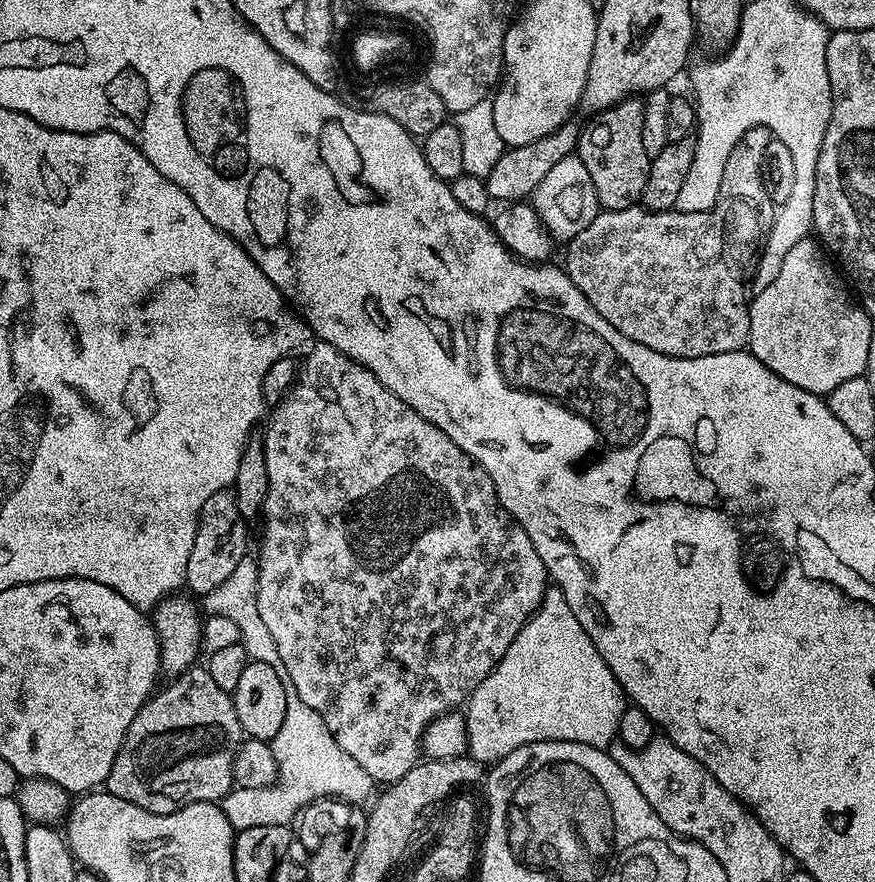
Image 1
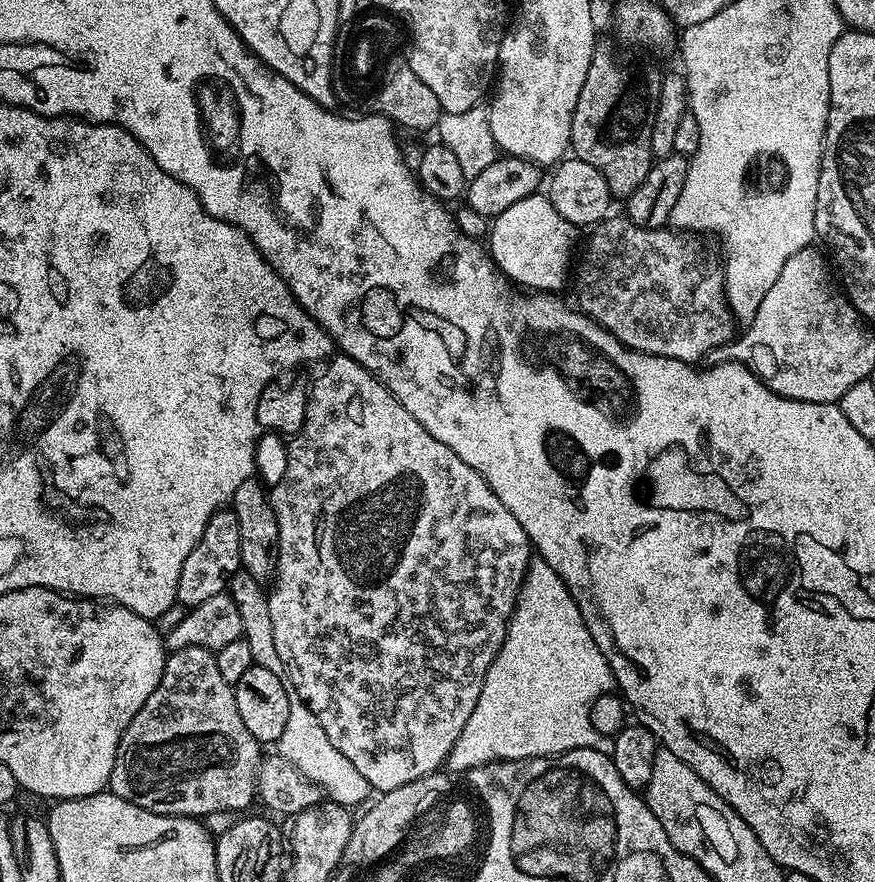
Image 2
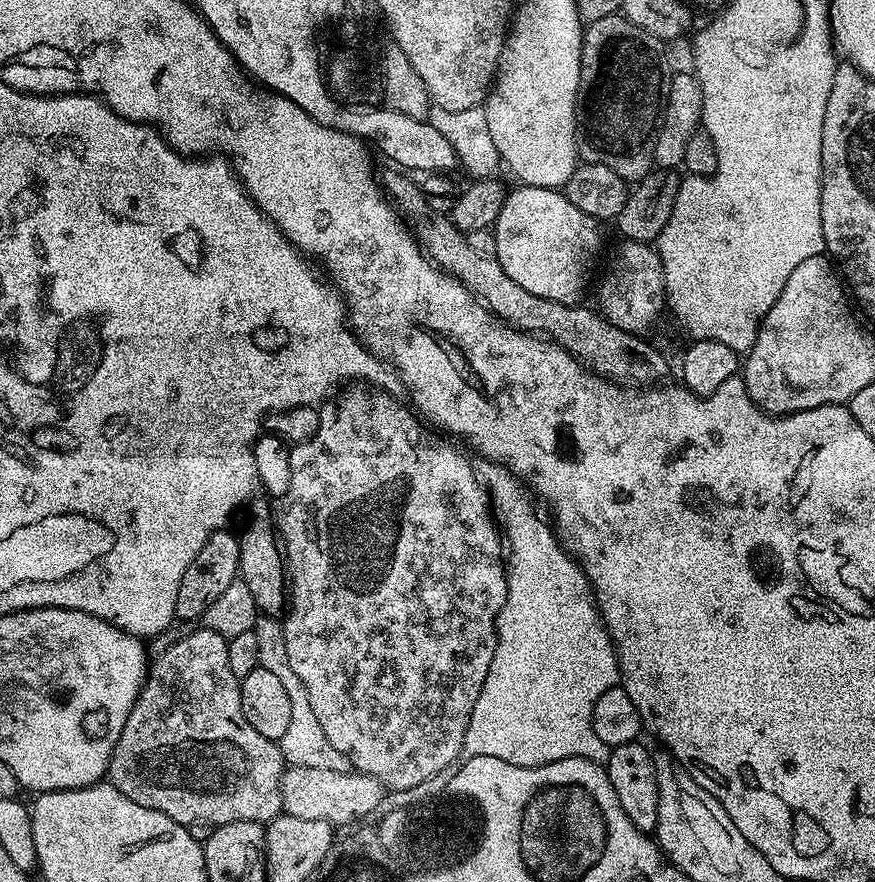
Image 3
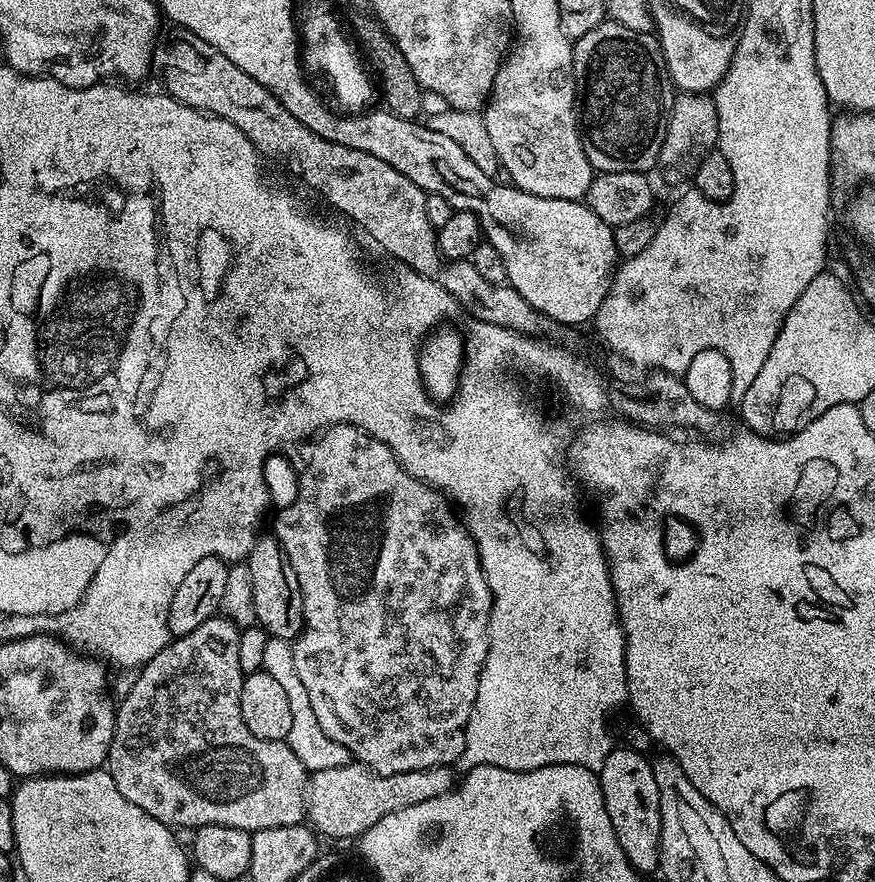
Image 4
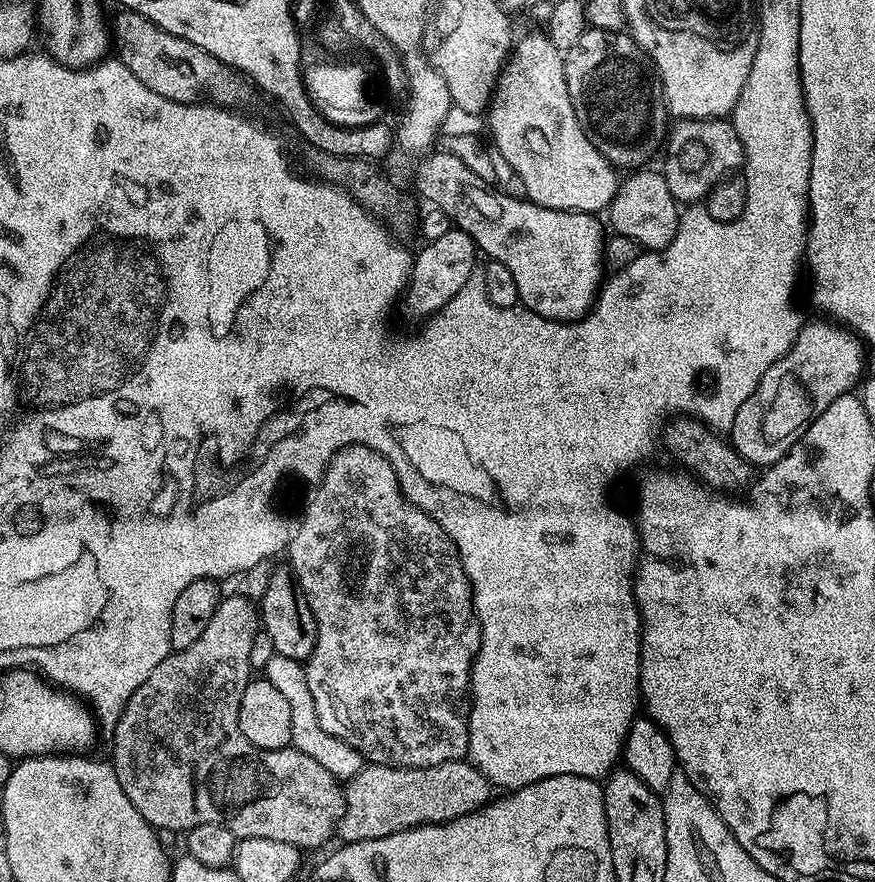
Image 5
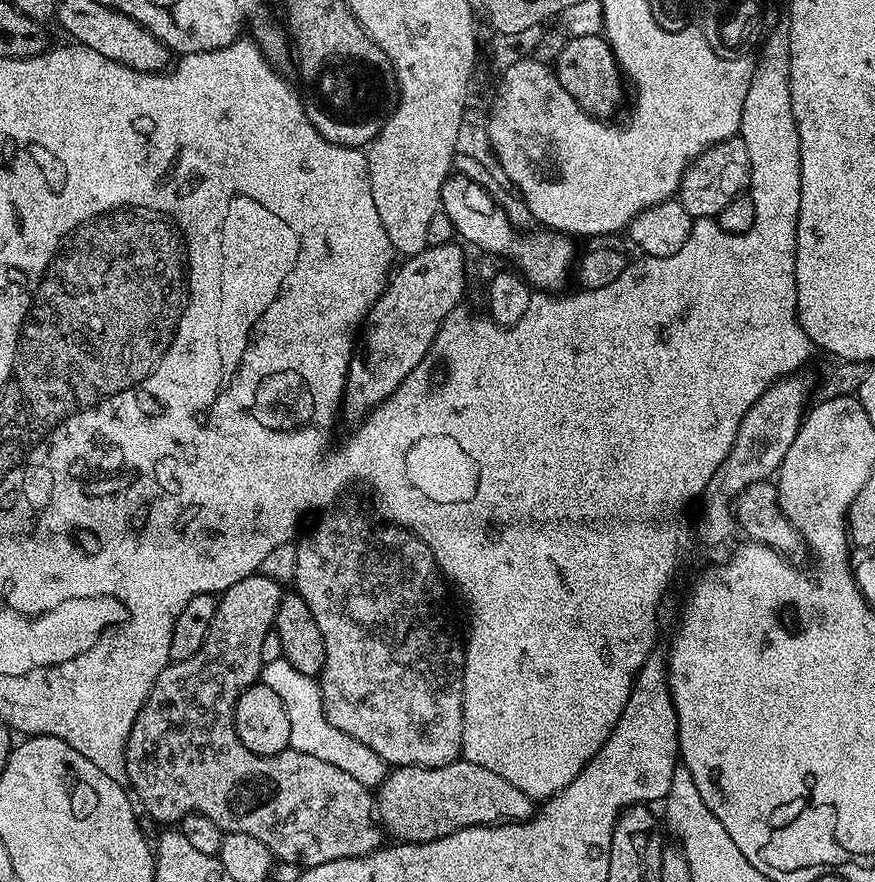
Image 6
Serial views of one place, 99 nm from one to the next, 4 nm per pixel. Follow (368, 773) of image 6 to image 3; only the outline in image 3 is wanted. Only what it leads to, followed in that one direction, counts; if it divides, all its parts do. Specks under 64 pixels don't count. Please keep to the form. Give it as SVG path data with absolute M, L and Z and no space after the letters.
M264 632L264 636L258 638L258 658L260 667L270 670L282 681L282 687L290 698L290 723L286 734L282 734L279 740L280 753L284 755L289 765L315 766L318 770L338 770L339 772L349 771L350 765L346 754L338 754L334 746L330 746L330 738L322 730L318 718L314 715L314 709L310 706L310 697L306 695L306 686L298 679L298 674L290 670L290 658L286 658L286 638L280 640L284 632Z

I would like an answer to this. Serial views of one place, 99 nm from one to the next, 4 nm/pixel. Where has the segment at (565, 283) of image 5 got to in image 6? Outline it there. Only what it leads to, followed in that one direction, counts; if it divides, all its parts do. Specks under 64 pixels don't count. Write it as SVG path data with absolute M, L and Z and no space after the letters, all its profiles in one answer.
M459 174L449 175L442 186L440 207L450 218L456 236L461 241L469 240L476 248L489 252L492 256L505 256L513 260L515 271L532 286L533 289L559 293L560 288L567 280L574 268L578 251L574 245L573 237L553 230L536 230L532 233L522 231L511 224L503 209L497 207L490 194L482 186L476 185L470 178Z

